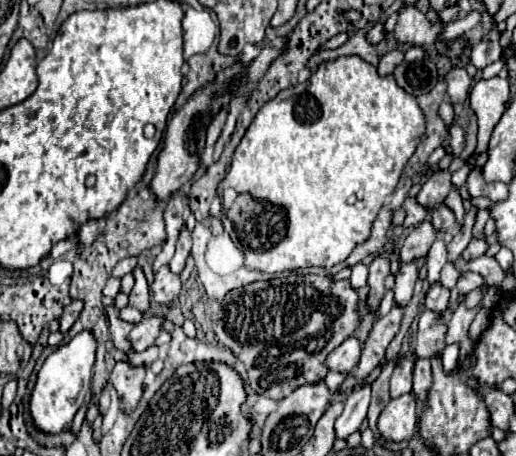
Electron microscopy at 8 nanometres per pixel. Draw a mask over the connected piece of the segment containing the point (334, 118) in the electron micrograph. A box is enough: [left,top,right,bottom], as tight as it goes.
[222,55,426,275]

